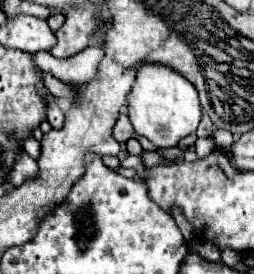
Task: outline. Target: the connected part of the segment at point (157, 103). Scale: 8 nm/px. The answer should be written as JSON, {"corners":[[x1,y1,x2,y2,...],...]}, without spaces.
{"corners":[[141,63,137,67,133,89,127,95,127,109,135,133,147,137,159,149,177,147,183,137,197,131,201,121,197,89,181,73,163,63]]}

